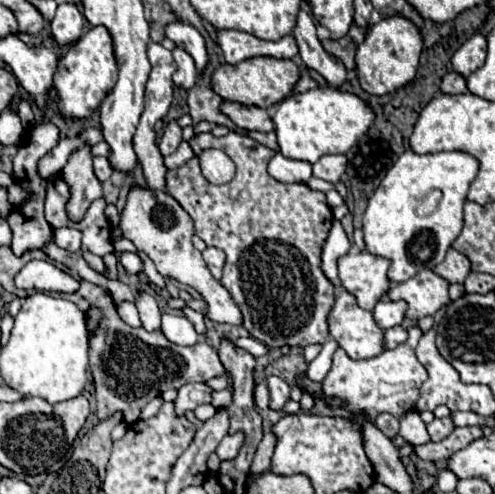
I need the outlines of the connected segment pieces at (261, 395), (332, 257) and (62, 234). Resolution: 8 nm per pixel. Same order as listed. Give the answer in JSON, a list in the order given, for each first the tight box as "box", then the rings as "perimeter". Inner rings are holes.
[{"box":[255,383,269,409],"perimeter":[[[265,383],[255,385],[255,405],[259,409],[267,409],[267,405],[269,405],[269,389]]]},{"box":[323,221,351,287],"perimeter":[[[333,221],[333,227],[331,227],[331,233],[323,245],[323,273],[333,281],[335,287],[339,287],[339,277],[337,277],[337,259],[341,255],[345,255],[349,251],[351,243],[341,227],[339,221]]]},{"box":[55,229,81,251],"perimeter":[[[55,229],[55,243],[65,251],[79,251],[81,249],[81,233],[77,229]]]}]

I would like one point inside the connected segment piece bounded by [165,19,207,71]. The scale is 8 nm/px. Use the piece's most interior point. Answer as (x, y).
(184, 35)

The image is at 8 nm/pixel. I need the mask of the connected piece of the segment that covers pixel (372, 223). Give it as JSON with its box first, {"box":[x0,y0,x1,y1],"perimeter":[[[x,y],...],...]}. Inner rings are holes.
{"box":[363,149,479,283],"perimeter":[[[407,149],[387,171],[381,185],[369,197],[363,215],[365,251],[391,261],[389,281],[403,283],[421,269],[433,269],[445,259],[447,249],[463,229],[463,203],[479,163],[463,151],[437,151],[417,155]],[[429,191],[441,191],[441,201],[433,211],[423,211],[421,203]]]}

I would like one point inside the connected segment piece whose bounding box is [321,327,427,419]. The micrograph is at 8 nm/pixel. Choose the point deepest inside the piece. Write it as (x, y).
(389, 383)

